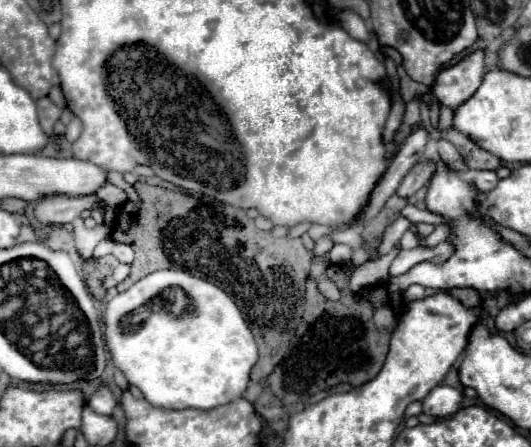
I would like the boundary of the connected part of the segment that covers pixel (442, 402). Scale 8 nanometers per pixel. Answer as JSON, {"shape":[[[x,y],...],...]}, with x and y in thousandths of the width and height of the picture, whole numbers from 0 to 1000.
{"shape":[[[821,864],[802,890],[798,890],[798,926],[806,931],[844,931],[855,926],[866,913],[870,877],[851,864]]]}

